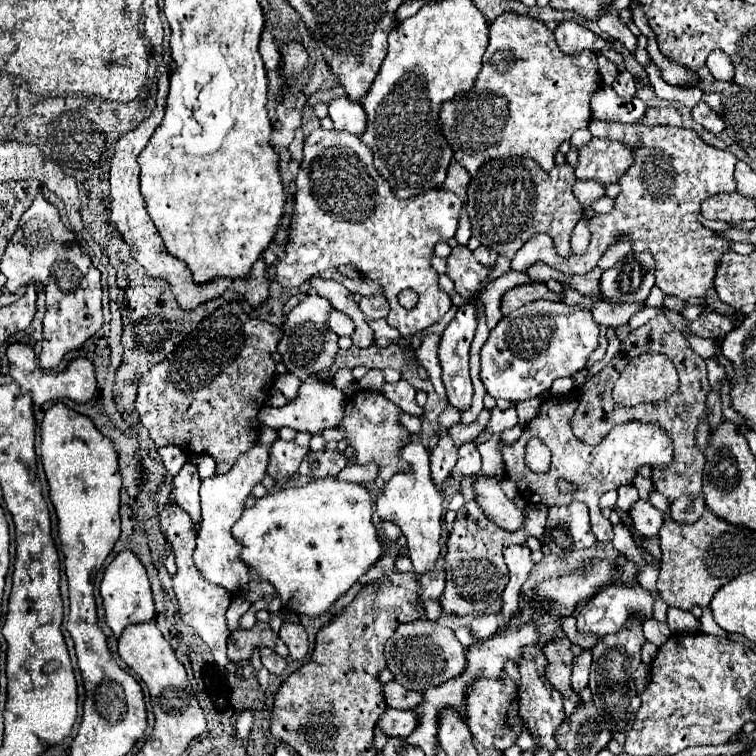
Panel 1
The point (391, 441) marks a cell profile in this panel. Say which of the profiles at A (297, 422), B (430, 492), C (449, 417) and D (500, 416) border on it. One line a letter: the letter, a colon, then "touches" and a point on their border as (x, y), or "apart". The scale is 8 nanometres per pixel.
A: touches (344, 412)
B: touches (405, 460)
C: apart
D: apart

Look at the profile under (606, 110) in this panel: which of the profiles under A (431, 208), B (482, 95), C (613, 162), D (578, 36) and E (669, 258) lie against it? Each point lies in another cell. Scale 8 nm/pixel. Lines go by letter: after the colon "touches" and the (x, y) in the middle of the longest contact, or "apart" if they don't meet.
A: apart
B: touches (590, 100)
C: apart
D: apart
E: touches (615, 122)

